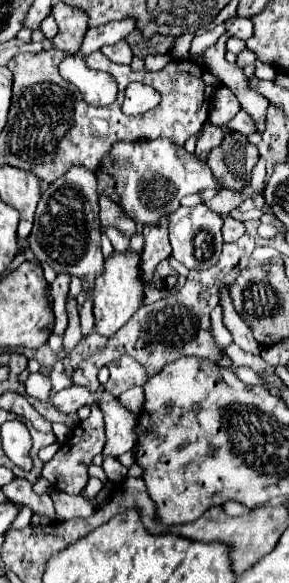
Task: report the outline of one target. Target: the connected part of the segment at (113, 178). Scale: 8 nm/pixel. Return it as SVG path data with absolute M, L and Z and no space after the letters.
M169 139L115 143L111 153L97 167L97 191L105 191L139 223L155 223L155 219L171 215L179 209L181 197L201 189L223 191L223 185L215 179L207 161L187 153L183 147L175 147Z

